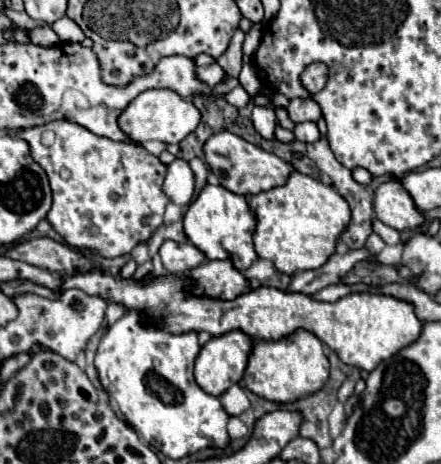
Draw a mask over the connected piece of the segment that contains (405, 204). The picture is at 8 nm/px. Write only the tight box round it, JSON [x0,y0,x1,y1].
[373,181,425,231]

